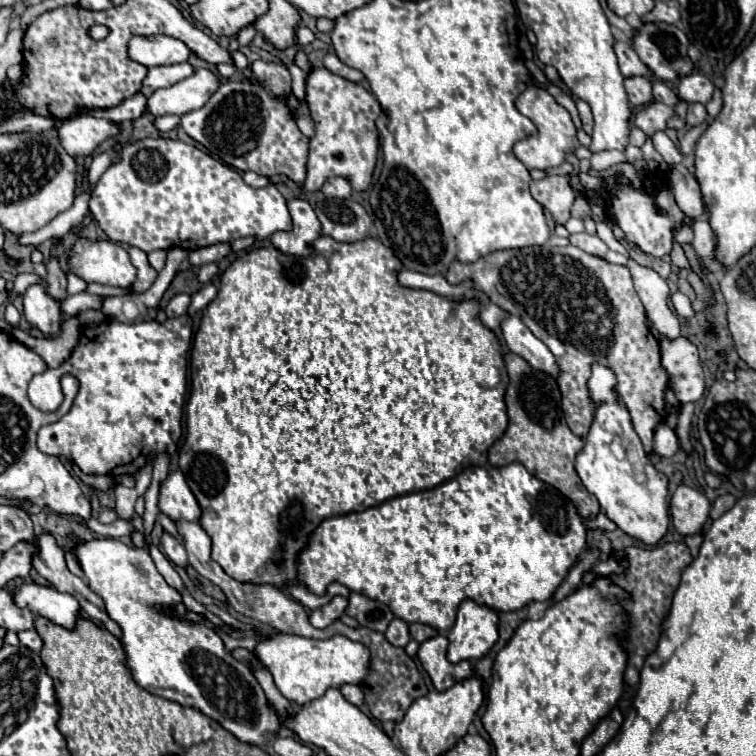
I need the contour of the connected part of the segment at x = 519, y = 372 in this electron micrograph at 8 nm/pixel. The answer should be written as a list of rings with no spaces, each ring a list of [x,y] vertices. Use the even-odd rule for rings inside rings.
[[[507,352],[503,360],[509,374],[509,384],[505,390],[509,426],[505,434],[491,446],[489,462],[493,466],[503,466],[503,462],[521,462],[527,470],[531,470],[531,474],[571,498],[575,506],[579,506],[579,514],[583,518],[593,518],[599,512],[599,502],[585,490],[575,472],[575,456],[577,450],[583,448],[583,440],[569,430],[567,422],[563,422],[561,392],[557,388],[557,380],[547,372],[531,368],[517,354]]]

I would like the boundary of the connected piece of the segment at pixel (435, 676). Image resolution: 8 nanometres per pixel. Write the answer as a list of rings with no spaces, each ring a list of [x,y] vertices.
[[[441,634],[423,642],[419,648],[419,654],[417,654],[425,672],[431,676],[437,692],[447,690],[457,682],[453,664],[447,660],[445,654],[447,654],[447,638]]]

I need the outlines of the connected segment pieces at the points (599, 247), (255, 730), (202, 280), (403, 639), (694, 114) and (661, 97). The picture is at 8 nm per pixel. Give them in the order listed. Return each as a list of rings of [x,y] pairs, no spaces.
[[[571,234],[569,236],[569,242],[577,248],[581,248],[583,252],[591,254],[591,256],[605,256],[607,254],[607,244],[599,238],[599,236],[593,236],[593,234]]]
[[[161,452],[153,466],[151,486],[145,492],[145,546],[129,548],[115,538],[89,540],[79,546],[79,564],[83,566],[91,590],[103,598],[107,614],[123,630],[121,642],[135,682],[155,696],[199,710],[219,722],[241,742],[263,748],[277,738],[281,720],[269,706],[249,664],[235,660],[225,650],[225,644],[215,630],[207,626],[191,626],[191,622],[179,622],[179,618],[167,618],[167,614],[159,614],[159,610],[155,610],[155,606],[167,606],[167,602],[181,600],[181,594],[157,572],[149,554],[151,530],[159,514],[159,482],[167,478],[169,466],[171,456]]]
[[[207,264],[207,266],[201,266],[199,272],[197,272],[197,278],[199,278],[199,284],[207,284],[213,280],[213,276],[219,272],[219,266],[217,264]]]
[[[393,618],[393,622],[389,624],[385,638],[393,644],[393,646],[407,646],[411,636],[409,636],[409,624],[403,622],[401,618]]]
[[[689,104],[689,108],[687,108],[689,126],[699,126],[701,122],[705,122],[705,118],[707,118],[707,110],[703,104]]]
[[[657,80],[653,84],[653,96],[657,102],[667,104],[667,106],[677,106],[677,102],[679,102],[679,96],[669,86],[665,86],[661,80]]]

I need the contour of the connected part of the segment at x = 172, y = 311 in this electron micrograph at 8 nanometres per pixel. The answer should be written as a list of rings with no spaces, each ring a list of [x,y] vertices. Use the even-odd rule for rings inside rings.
[[[177,294],[165,308],[165,314],[167,318],[175,318],[175,316],[183,316],[187,312],[187,306],[189,306],[189,294]]]

